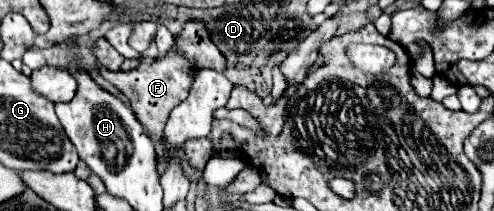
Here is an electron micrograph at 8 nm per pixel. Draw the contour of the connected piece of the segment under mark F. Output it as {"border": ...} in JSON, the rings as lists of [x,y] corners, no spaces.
{"border":[[[196,20],[186,22],[184,30],[176,38],[176,44],[178,44],[178,52],[170,50],[162,60],[142,62],[136,70],[130,70],[130,72],[122,72],[122,70],[110,72],[98,64],[100,74],[110,84],[114,84],[124,96],[128,96],[136,118],[146,128],[146,132],[156,140],[156,144],[160,144],[160,136],[162,136],[162,130],[164,130],[170,110],[186,100],[188,88],[192,84],[192,76],[196,74],[196,70],[198,68],[212,68],[216,72],[226,70],[226,58],[218,52],[214,42],[208,38],[208,32],[202,22],[196,22]]]}

